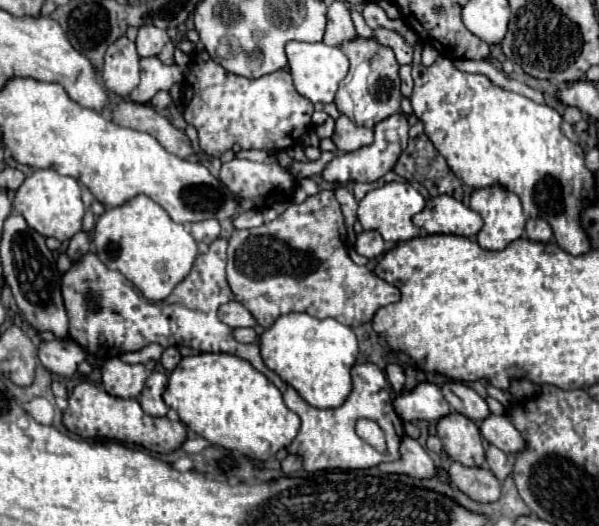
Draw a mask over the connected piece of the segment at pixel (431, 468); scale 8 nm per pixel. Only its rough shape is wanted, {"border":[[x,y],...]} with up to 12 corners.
{"border":[[405,437],[401,459],[383,473],[431,479],[437,467],[419,441]]}

